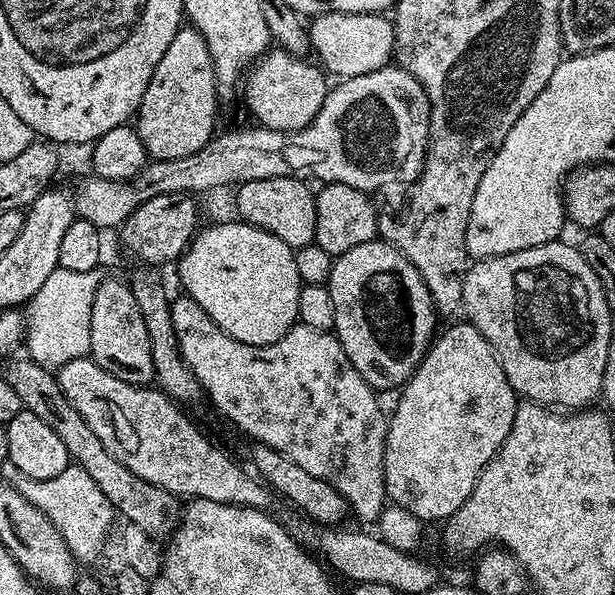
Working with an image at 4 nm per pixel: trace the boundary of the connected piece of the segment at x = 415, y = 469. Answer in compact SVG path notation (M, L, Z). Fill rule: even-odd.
M460 321L442 335L443 332L432 342L421 365L398 392L399 404L389 415L383 454L388 500L424 521L445 521L465 505L469 493L473 493L473 485L477 485L477 477L501 449L505 437L509 437L517 406L516 393L509 385L509 377L505 377L505 369L501 369L495 350L472 323Z

